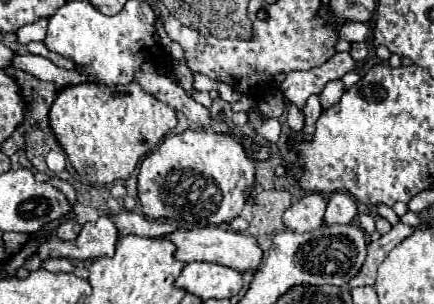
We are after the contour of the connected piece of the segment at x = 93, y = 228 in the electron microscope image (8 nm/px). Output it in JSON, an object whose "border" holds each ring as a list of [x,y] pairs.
{"border":[[[101,216],[97,222],[83,224],[79,236],[73,242],[65,242],[51,234],[45,244],[39,244],[37,256],[41,256],[41,260],[55,256],[75,260],[95,260],[101,256],[113,256],[117,238],[119,234],[115,224],[107,216]]]}

